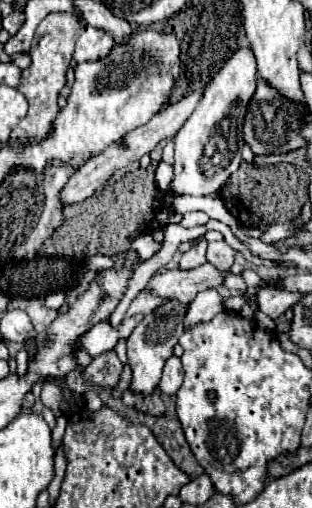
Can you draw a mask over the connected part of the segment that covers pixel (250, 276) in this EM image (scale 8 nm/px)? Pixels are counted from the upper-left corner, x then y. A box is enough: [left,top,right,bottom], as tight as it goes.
[240,269,260,297]

